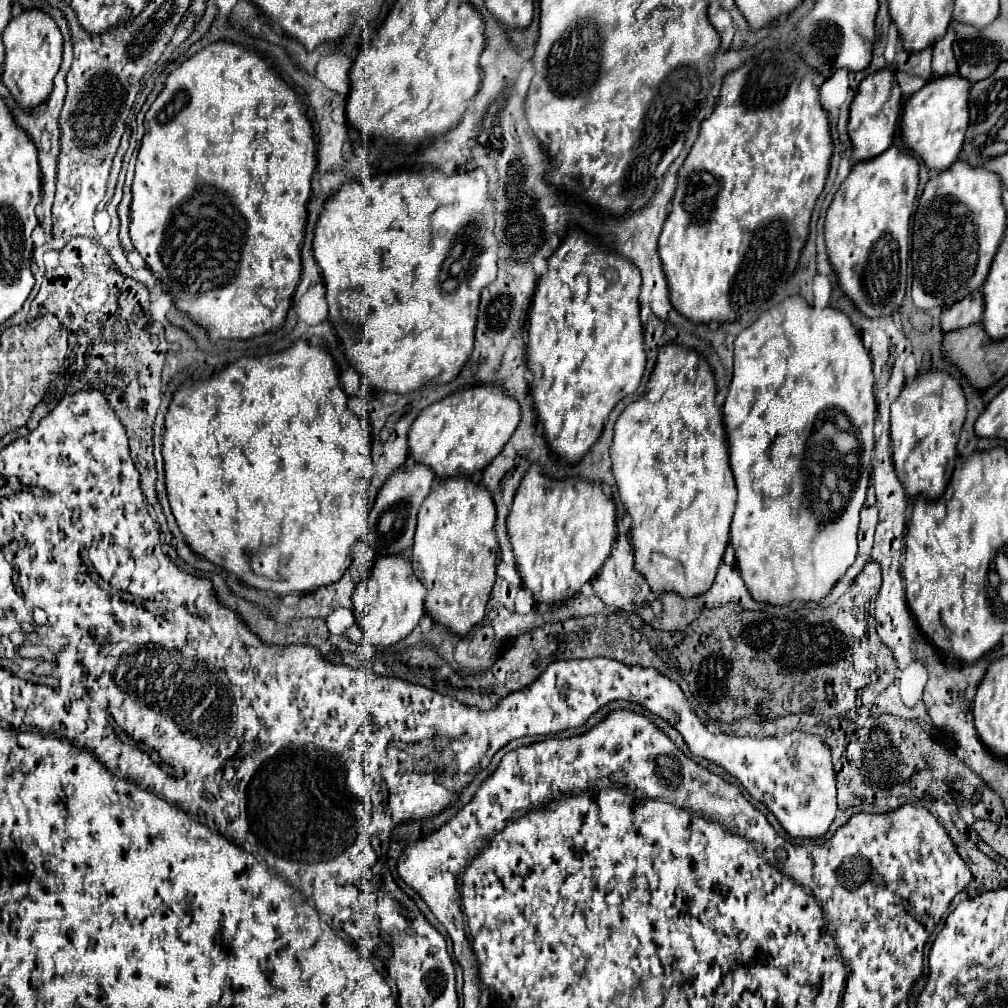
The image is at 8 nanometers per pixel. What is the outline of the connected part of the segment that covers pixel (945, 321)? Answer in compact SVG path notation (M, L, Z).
M976 289L974 293L966 295L962 301L954 303L950 309L942 311L940 329L944 333L948 333L954 329L962 329L966 325L974 325L974 323L982 321L982 313L984 313L982 289Z

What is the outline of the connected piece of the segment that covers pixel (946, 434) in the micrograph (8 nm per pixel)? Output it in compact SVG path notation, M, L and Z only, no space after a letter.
M930 371L926 375L918 375L912 383L906 383L900 397L892 403L892 415L890 415L890 437L892 437L892 459L896 467L896 475L906 489L908 497L926 497L926 499L938 499L956 465L956 443L960 439L960 431L966 419L966 399L962 393L960 383L942 371Z

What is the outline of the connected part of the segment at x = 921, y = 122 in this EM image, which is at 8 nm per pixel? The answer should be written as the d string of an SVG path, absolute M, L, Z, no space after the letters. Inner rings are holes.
M950 75L930 79L920 91L916 91L902 111L902 139L908 149L918 153L928 169L946 171L960 155L964 133L968 127L968 93L970 81Z

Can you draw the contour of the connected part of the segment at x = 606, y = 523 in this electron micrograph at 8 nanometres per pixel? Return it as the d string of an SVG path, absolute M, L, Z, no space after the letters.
M534 463L514 495L506 529L524 589L532 593L538 605L554 605L574 597L584 583L598 575L616 541L616 507L612 497L606 495L598 483L588 483L582 479L550 479L544 477L540 465Z

